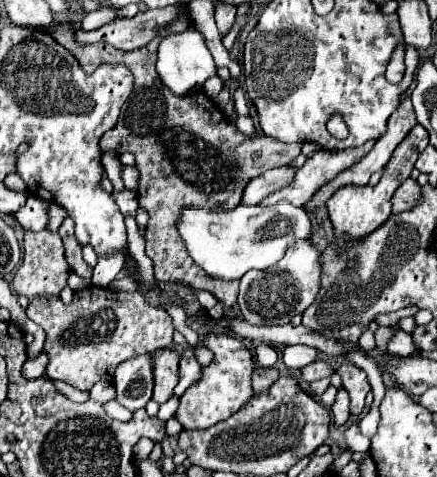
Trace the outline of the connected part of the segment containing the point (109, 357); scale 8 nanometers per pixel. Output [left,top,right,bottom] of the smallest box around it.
[26,289,172,391]

